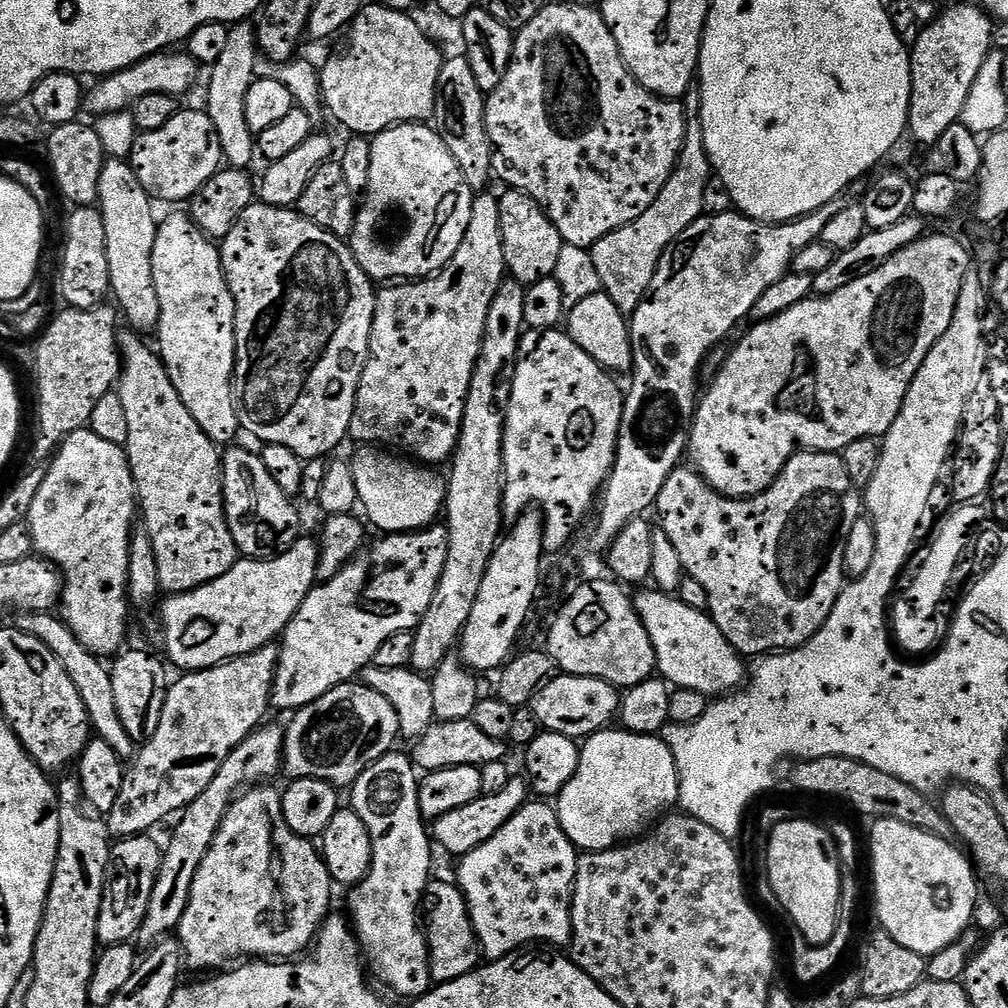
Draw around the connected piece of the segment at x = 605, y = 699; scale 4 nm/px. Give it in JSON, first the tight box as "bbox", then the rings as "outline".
{"bbox":[530,674,621,738],"outline":[[[558,674],[553,680],[546,682],[546,686],[538,690],[538,694],[534,694],[530,707],[543,731],[573,738],[587,738],[595,732],[605,731],[617,719],[621,695],[621,689],[605,680]]]}

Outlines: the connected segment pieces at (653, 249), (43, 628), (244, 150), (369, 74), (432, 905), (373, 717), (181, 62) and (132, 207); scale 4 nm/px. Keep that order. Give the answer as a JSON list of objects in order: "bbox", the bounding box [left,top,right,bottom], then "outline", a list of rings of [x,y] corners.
[{"bbox":[590,95,714,314],"outline":[[[689,95],[683,101],[683,106],[684,117],[688,119],[684,149],[676,161],[675,170],[670,178],[666,178],[666,186],[662,186],[658,198],[654,198],[652,205],[643,214],[638,214],[634,222],[606,234],[606,238],[602,238],[590,249],[601,289],[610,298],[610,302],[614,302],[614,306],[626,314],[632,313],[644,300],[658,270],[658,262],[664,257],[664,249],[669,248],[680,237],[682,230],[686,230],[686,226],[694,223],[704,212],[704,191],[714,176],[700,121],[699,95]]]},{"bbox":[15,612,134,758],"outline":[[[22,612],[15,619],[15,627],[38,638],[38,642],[45,644],[54,654],[54,658],[62,662],[66,674],[70,674],[70,682],[78,686],[78,694],[82,694],[82,702],[86,702],[86,714],[89,722],[92,723],[92,731],[98,739],[102,742],[110,742],[110,746],[114,746],[114,750],[122,758],[131,757],[134,745],[118,718],[118,706],[114,703],[114,682],[109,665],[101,657],[86,650],[86,646],[78,642],[70,626],[64,623],[59,615],[52,612]]]},{"bbox":[206,22,258,169],"outline":[[[237,22],[229,27],[226,46],[222,49],[218,62],[210,68],[212,77],[208,80],[206,111],[214,122],[223,159],[233,168],[247,169],[252,155],[255,157],[258,152],[254,133],[246,126],[246,94],[258,76],[256,60],[258,61],[258,49],[255,27],[248,22]]]},{"bbox":[320,2,446,138],"outline":[[[379,2],[365,3],[358,15],[352,19],[352,23],[347,29],[346,37],[348,36],[348,45],[346,45],[337,56],[330,57],[325,64],[322,64],[322,67],[320,68],[320,99],[323,107],[326,109],[326,112],[329,112],[329,114],[341,124],[342,127],[349,128],[349,133],[375,138],[379,132],[385,132],[387,128],[395,128],[397,124],[428,122],[435,117],[438,74],[442,70],[446,56],[445,53],[440,53],[439,46],[420,29],[419,22],[411,20],[412,18],[413,17],[409,15],[409,13],[384,8]]]},{"bbox":[422,879,481,984],"outline":[[[429,879],[422,901],[422,928],[428,941],[428,965],[436,984],[448,984],[473,972],[481,963],[480,943],[476,941],[474,926],[470,922],[468,904],[459,887],[444,880]]]},{"bbox":[283,682,400,790],"outline":[[[362,682],[339,684],[305,708],[296,709],[289,720],[292,721],[284,728],[283,775],[288,775],[292,780],[321,780],[340,790],[355,784],[372,761],[393,751],[395,744],[392,743],[400,736],[400,716],[394,706],[390,706],[390,702],[382,698],[382,694],[370,690]]]},{"bbox":[86,54,198,118],"outline":[[[157,54],[147,56],[145,60],[139,60],[137,64],[123,68],[121,72],[114,72],[111,76],[106,76],[95,81],[96,84],[86,92],[87,111],[93,112],[93,117],[99,118],[109,115],[112,112],[122,112],[129,107],[131,101],[142,98],[146,94],[170,94],[180,98],[182,94],[192,84],[192,79],[196,76],[198,65],[191,56],[181,54],[181,56],[168,56],[172,54]]]},{"bbox":[98,159,160,334],"outline":[[[105,159],[102,178],[98,178],[98,207],[102,214],[102,226],[106,230],[106,262],[110,266],[110,296],[115,307],[128,319],[127,327],[141,334],[155,333],[160,326],[158,290],[154,290],[154,238],[158,216],[152,213],[153,197],[138,182],[131,163],[127,159]]]}]

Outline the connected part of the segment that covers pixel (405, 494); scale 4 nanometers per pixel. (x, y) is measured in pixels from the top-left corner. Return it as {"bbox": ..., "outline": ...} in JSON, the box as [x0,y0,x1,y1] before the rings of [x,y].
{"bbox":[350,450,448,534],"outline":[[[364,450],[361,456],[356,456],[350,460],[350,467],[354,474],[354,486],[358,486],[358,504],[368,515],[367,523],[373,524],[376,528],[381,528],[384,534],[399,534],[402,532],[415,532],[423,530],[437,523],[436,515],[444,512],[444,499],[448,496],[448,485],[445,477],[440,476],[439,471],[425,466],[419,462],[413,462],[408,458],[397,458],[392,454],[379,456],[379,451]]]}

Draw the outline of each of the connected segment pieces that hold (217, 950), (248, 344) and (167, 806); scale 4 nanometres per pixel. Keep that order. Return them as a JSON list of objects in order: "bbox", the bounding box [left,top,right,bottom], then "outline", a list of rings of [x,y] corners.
[{"bbox":[178,786,334,974],"outline":[[[272,786],[249,787],[247,791],[232,801],[232,805],[228,807],[226,818],[222,818],[222,826],[218,830],[206,858],[202,858],[202,866],[198,866],[198,874],[194,874],[194,886],[190,886],[190,902],[186,906],[186,914],[182,914],[178,939],[187,967],[189,969],[192,967],[196,972],[212,974],[217,970],[227,969],[245,958],[263,958],[268,962],[284,962],[289,958],[299,957],[309,951],[310,945],[315,941],[321,926],[330,915],[328,907],[332,904],[334,881],[332,875],[328,873],[328,868],[324,865],[323,855],[318,851],[317,845],[316,848],[312,845],[315,843],[309,837],[299,836],[294,830],[290,830],[290,826],[284,817],[284,801],[281,793],[268,787]]]},{"bbox":[219,202,377,462],"outline":[[[254,202],[237,218],[236,225],[230,230],[230,234],[224,236],[219,250],[224,277],[236,303],[236,369],[232,375],[232,397],[236,403],[241,429],[257,436],[264,444],[277,444],[286,446],[286,450],[294,450],[294,454],[298,454],[305,462],[327,457],[327,452],[334,451],[343,440],[349,439],[350,418],[354,418],[356,395],[368,361],[368,347],[372,337],[377,293],[374,281],[364,273],[362,266],[358,266],[351,247],[341,237],[311,224],[299,211],[275,208],[263,202]]]},{"bbox":[106,643,279,840],"outline":[[[275,643],[265,644],[250,654],[235,656],[224,664],[181,675],[181,680],[169,687],[158,730],[154,730],[154,738],[147,740],[135,753],[131,761],[133,764],[125,771],[122,791],[114,802],[114,810],[106,813],[109,836],[125,840],[131,836],[151,833],[155,824],[162,823],[167,816],[175,817],[190,802],[194,802],[194,798],[198,798],[198,794],[202,794],[202,790],[206,790],[210,782],[214,782],[214,774],[218,774],[222,762],[230,758],[233,750],[251,732],[261,727],[265,719],[263,716],[270,712],[272,683],[279,661],[279,647]]]}]

